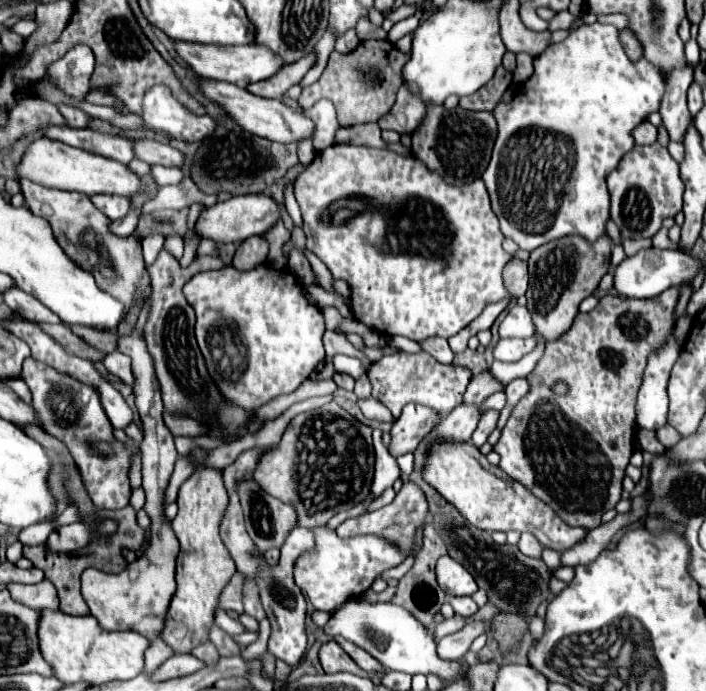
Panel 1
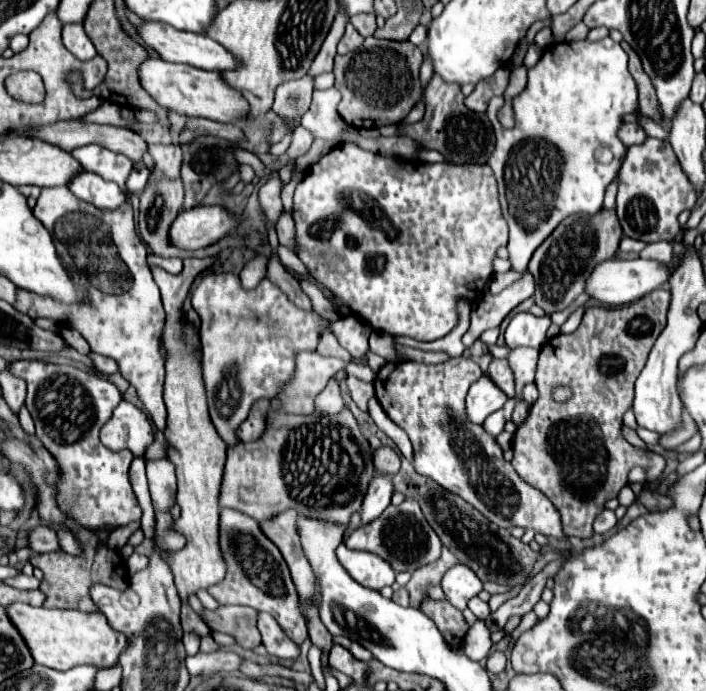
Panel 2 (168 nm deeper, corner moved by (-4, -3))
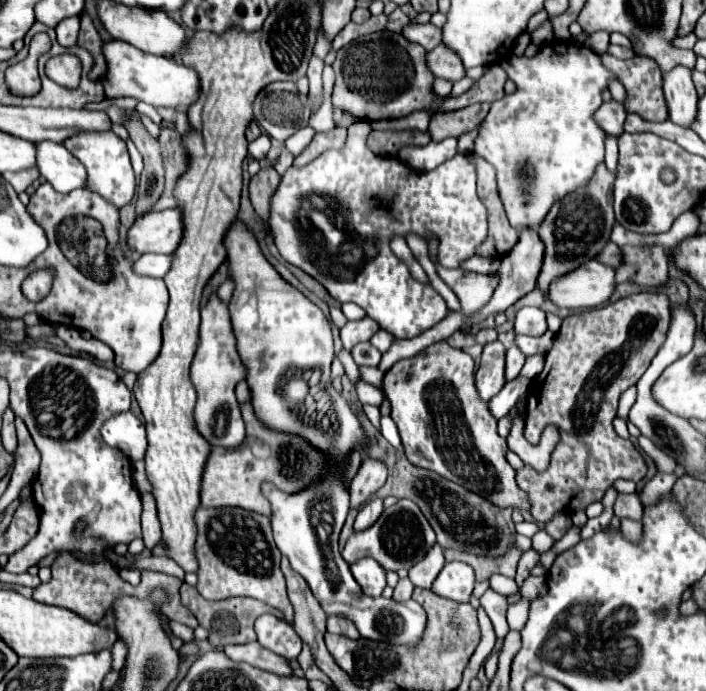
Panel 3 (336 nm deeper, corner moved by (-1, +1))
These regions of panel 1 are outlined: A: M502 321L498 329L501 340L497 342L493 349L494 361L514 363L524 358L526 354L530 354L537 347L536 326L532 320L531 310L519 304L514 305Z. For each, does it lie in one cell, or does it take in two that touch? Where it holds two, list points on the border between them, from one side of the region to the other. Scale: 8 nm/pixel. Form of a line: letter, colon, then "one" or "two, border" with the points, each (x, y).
A: two, border (534, 336), (517, 338), (501, 339)

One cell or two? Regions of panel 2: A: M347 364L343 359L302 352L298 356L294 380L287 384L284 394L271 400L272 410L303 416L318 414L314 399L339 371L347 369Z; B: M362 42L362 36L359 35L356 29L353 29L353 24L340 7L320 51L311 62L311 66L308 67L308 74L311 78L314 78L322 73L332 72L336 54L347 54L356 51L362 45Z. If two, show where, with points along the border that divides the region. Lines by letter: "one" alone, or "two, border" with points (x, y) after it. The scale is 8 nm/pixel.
A: one
B: two, border (349, 21), (345, 25), (342, 36), (335, 47), (336, 53)

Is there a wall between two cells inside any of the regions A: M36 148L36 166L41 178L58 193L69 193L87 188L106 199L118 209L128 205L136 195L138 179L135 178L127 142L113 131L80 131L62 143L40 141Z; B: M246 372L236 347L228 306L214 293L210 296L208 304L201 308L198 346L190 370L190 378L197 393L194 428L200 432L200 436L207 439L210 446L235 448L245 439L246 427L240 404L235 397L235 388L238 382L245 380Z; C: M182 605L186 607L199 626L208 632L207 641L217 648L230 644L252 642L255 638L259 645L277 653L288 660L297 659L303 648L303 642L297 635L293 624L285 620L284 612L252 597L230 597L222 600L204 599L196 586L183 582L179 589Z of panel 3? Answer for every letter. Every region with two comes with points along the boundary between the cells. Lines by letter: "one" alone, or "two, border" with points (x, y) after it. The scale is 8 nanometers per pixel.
A: two, border (60, 144), (84, 167), (86, 187)
B: one
C: two, border (284, 620), (271, 613), (262, 613), (254, 621), (253, 635), (255, 637)

